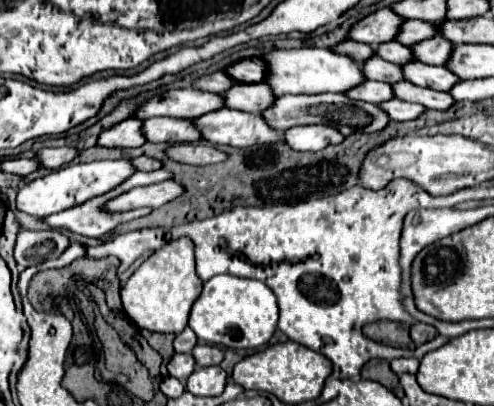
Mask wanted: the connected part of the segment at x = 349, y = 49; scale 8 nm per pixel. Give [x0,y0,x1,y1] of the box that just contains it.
[332,40,374,62]

